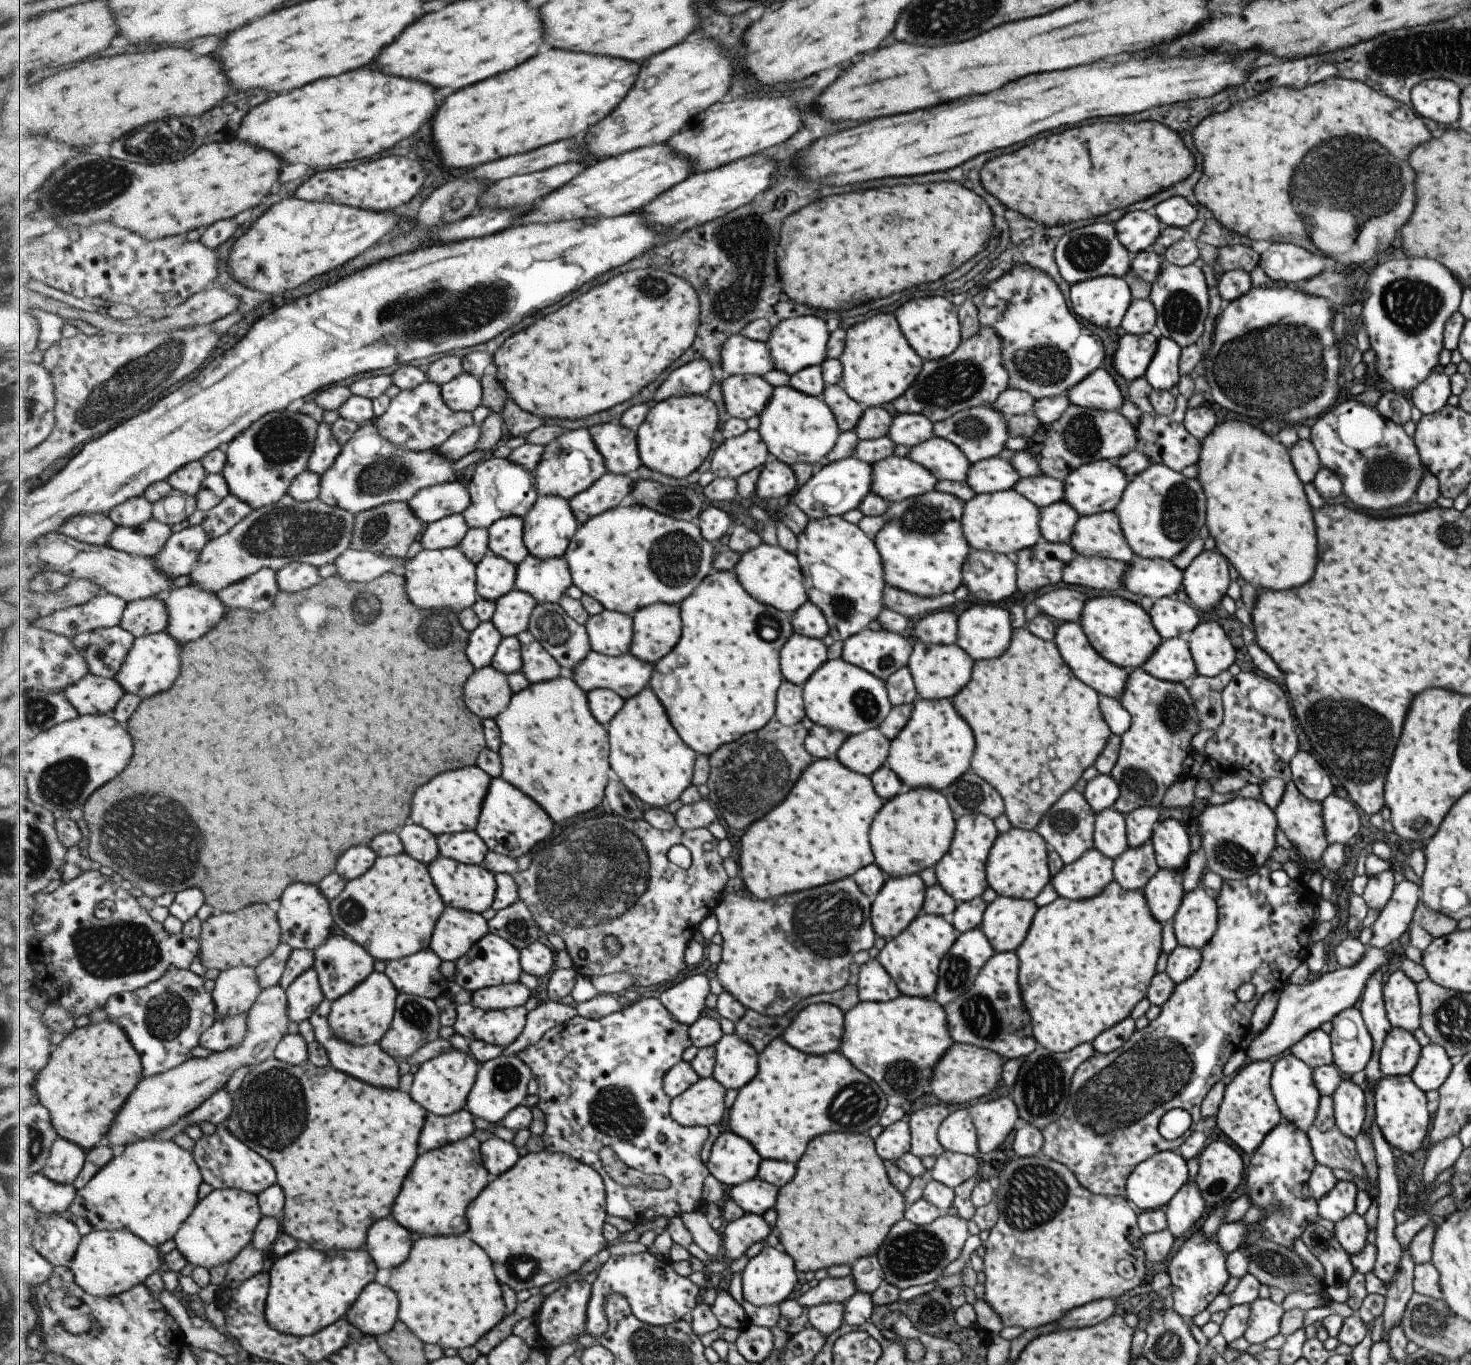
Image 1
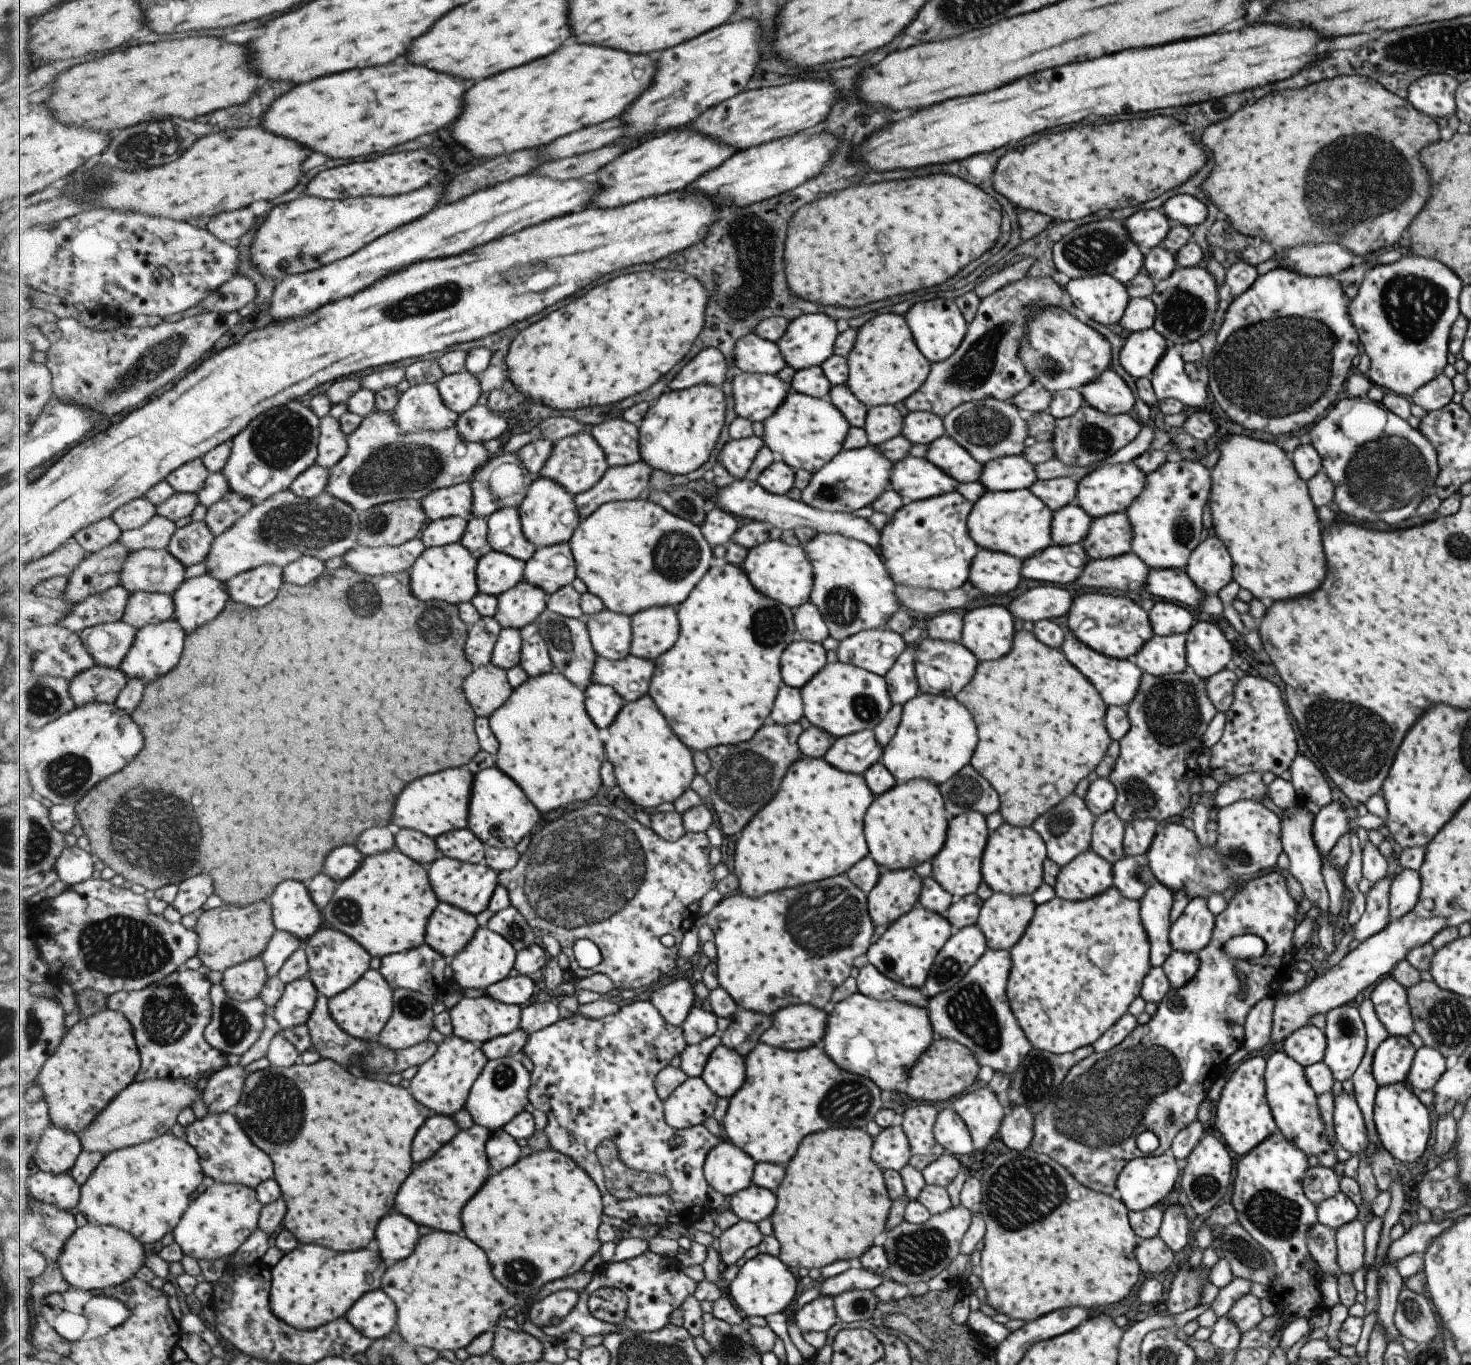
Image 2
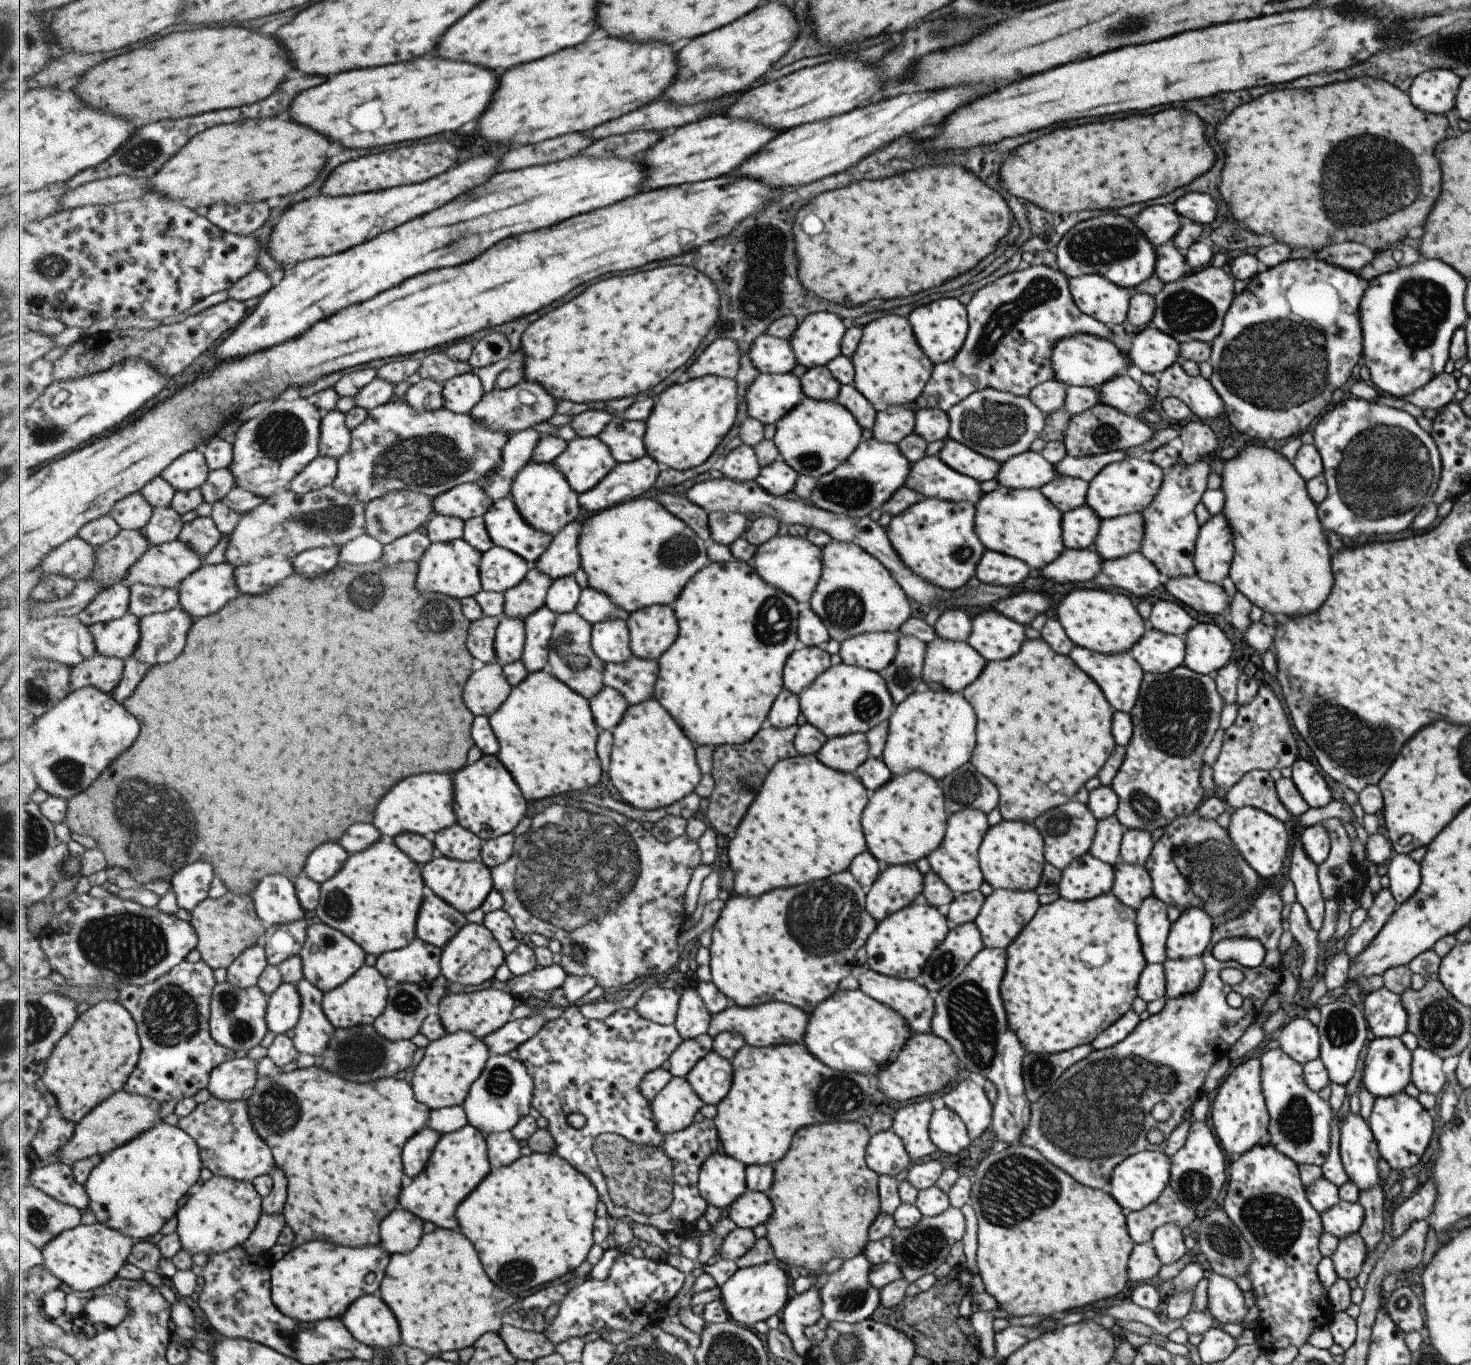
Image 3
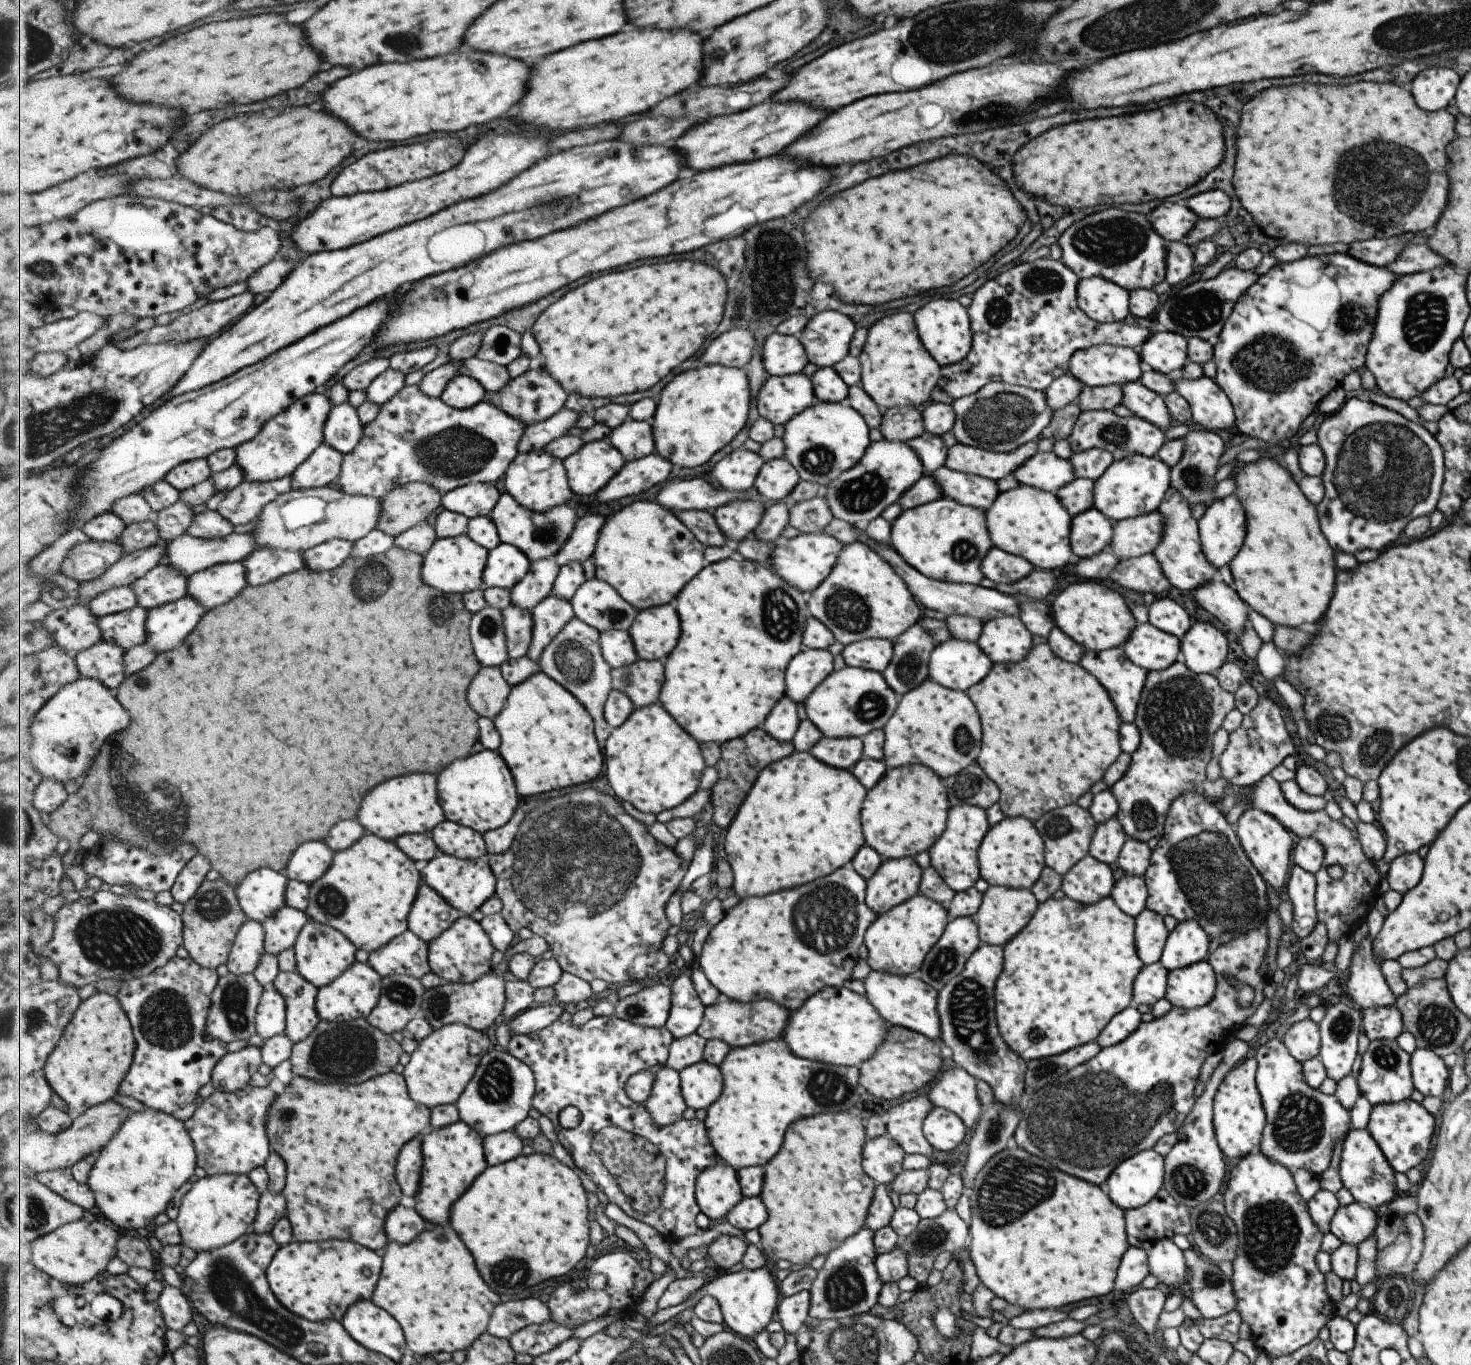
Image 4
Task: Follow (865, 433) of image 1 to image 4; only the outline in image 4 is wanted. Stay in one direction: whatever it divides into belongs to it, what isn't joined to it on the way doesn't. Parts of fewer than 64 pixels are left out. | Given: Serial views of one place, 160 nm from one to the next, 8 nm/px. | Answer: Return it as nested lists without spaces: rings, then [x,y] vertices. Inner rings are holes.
[[[891,407],[882,410],[877,430],[885,440],[906,443],[924,430],[920,408]]]

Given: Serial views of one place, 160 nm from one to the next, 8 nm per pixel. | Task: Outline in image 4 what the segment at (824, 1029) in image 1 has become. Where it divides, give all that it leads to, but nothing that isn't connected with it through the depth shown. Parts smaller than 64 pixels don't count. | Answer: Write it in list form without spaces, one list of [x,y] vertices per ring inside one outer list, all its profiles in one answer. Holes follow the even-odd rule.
[[[723,996],[717,1004],[706,1008],[705,1018],[698,1032],[707,1040],[721,1039],[728,1042],[733,1049],[758,1045],[781,1038],[787,1027],[791,1013],[774,1000],[762,1000],[750,1003],[731,1001]]]

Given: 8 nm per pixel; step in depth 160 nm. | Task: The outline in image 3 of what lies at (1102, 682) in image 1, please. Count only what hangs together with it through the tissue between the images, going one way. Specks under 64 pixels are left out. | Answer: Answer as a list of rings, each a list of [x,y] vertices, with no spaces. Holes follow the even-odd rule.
[[[1073,645],[1071,652],[1066,655],[1077,665],[1077,668],[1080,668],[1097,684],[1113,710],[1124,713],[1128,713],[1131,710],[1131,707],[1136,703],[1144,672],[1137,664],[1137,661],[1129,656],[1128,652],[1104,655],[1100,652],[1091,652],[1086,648]]]

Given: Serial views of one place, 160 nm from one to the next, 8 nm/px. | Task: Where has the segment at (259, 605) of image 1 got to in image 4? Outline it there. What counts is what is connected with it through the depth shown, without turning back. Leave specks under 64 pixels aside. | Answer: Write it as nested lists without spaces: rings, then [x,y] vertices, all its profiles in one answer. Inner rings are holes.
[[[257,548],[244,560],[248,570],[248,584],[259,586],[273,582],[285,574],[307,567],[304,554],[299,550]]]

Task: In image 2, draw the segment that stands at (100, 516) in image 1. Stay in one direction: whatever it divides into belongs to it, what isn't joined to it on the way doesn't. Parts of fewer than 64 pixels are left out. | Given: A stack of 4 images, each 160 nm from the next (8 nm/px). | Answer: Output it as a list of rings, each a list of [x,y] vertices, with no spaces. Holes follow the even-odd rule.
[[[107,517],[82,528],[73,537],[87,552],[92,554],[103,550],[120,540],[124,533],[113,517]]]

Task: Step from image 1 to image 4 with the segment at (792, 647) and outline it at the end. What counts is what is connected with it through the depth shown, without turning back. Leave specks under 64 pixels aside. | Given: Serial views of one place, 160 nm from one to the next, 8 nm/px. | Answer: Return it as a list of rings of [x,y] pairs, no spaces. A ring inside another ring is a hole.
[[[805,649],[799,651],[785,667],[785,694],[796,702],[803,703],[805,697],[833,670],[831,654],[827,649]]]

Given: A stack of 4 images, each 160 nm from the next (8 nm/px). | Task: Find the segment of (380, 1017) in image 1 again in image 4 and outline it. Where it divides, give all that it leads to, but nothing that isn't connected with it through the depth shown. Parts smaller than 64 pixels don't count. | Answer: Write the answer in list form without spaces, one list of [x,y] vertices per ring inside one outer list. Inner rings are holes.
[[[355,962],[343,975],[327,987],[320,988],[316,998],[317,1010],[322,1020],[344,1023],[357,1019],[368,1019],[380,1003],[383,992],[383,977],[368,963]]]

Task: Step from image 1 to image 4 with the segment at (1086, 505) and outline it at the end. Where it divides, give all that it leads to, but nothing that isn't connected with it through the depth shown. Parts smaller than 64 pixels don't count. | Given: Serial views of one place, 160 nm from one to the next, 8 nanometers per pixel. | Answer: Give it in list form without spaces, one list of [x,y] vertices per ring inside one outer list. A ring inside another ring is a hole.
[[[1128,454],[1121,460],[1112,461],[1105,472],[1093,481],[1092,507],[1111,522],[1128,519],[1155,512],[1169,488],[1170,468],[1157,456]]]

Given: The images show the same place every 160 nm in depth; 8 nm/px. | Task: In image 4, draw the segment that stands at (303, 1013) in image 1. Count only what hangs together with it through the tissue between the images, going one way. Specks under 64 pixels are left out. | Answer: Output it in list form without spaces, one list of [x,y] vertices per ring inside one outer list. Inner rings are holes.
[[[277,987],[267,988],[261,997],[256,1016],[258,1034],[264,1040],[285,1034],[287,1017],[288,1001]]]

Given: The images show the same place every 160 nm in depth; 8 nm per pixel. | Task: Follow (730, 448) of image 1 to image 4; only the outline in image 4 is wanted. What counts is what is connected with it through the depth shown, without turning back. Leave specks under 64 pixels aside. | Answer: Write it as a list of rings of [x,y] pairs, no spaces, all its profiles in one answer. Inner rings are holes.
[[[741,448],[716,463],[711,475],[715,482],[731,492],[749,491],[755,488],[754,484],[765,463],[766,460],[759,453]]]

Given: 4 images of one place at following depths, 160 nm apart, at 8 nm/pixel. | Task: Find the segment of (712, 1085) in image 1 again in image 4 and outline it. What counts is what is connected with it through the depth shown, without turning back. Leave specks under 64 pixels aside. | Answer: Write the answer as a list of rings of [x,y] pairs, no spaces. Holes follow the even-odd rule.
[[[665,1066],[658,1077],[645,1106],[659,1126],[667,1126],[683,1119],[688,1104],[682,1091],[681,1073]]]

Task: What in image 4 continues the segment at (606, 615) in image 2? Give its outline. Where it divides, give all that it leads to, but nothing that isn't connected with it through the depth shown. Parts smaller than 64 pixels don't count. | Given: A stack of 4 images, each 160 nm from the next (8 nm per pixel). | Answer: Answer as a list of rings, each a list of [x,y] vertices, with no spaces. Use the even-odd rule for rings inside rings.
[[[603,631],[600,636],[600,645],[605,660],[612,665],[613,669],[628,667],[640,659],[629,631]]]

